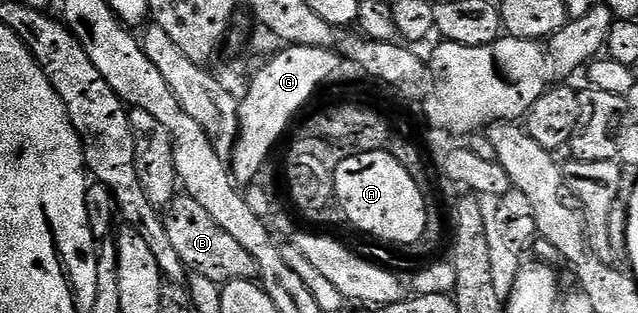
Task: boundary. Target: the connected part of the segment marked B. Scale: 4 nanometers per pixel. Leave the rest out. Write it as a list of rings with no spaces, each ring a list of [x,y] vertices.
[[[177,196],[165,210],[165,221],[169,240],[176,250],[177,256],[181,256],[184,266],[188,271],[208,277],[209,280],[218,284],[228,282],[245,282],[254,279],[259,274],[259,265],[253,260],[197,200],[186,196]]]

